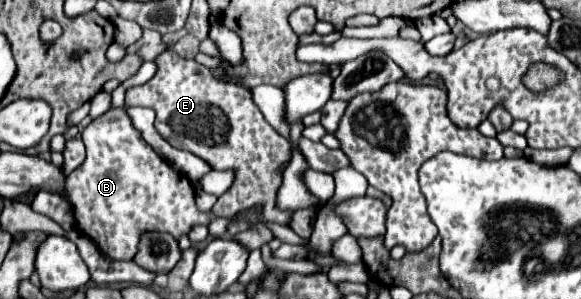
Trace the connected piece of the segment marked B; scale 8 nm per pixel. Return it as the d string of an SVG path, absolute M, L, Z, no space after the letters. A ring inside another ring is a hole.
M110 108L106 114L96 118L84 132L82 140L86 144L86 160L74 172L66 176L66 200L74 210L76 228L90 236L102 254L110 256L112 260L132 260L138 244L138 236L146 230L170 232L174 238L188 234L194 224L208 224L210 214L204 214L194 204L194 188L186 180L186 176L174 172L166 160L162 160L150 144L142 140L142 134L134 128L126 108Z

